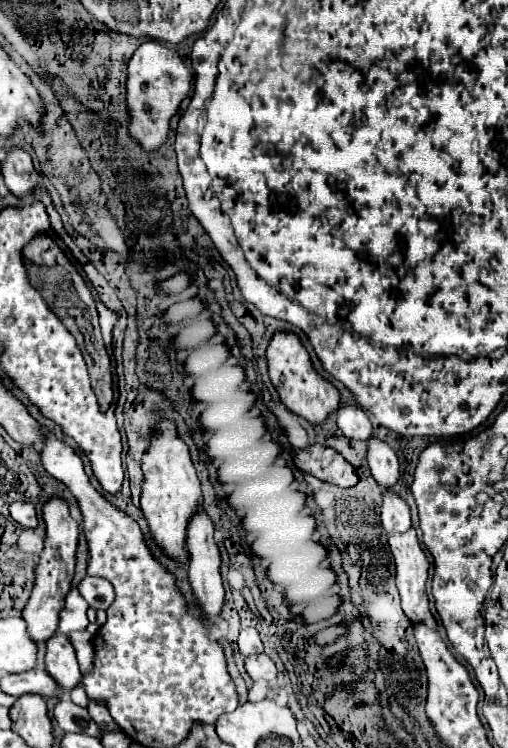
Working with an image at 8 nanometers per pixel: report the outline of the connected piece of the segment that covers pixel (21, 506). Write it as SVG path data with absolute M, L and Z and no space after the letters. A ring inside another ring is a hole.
M12 503L10 505L10 515L22 527L28 527L28 529L36 529L38 527L38 517L36 517L34 503Z

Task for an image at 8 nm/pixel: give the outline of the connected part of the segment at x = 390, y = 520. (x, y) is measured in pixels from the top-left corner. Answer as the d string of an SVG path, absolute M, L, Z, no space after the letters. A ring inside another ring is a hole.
M384 489L382 493L382 527L386 533L392 531L408 531L410 521L410 505L392 489Z

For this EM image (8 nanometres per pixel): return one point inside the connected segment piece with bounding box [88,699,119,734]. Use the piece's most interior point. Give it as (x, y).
(98, 710)

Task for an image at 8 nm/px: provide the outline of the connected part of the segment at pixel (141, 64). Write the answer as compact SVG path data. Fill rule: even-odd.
M154 39L142 43L134 51L128 63L128 83L126 83L126 99L132 115L130 133L140 141L140 145L146 151L158 149L166 141L170 119L178 111L182 99L188 95L190 85L192 85L192 73L176 51L168 49L166 45Z

